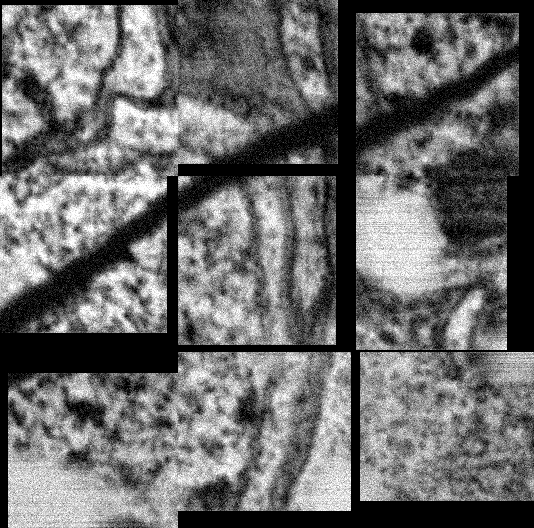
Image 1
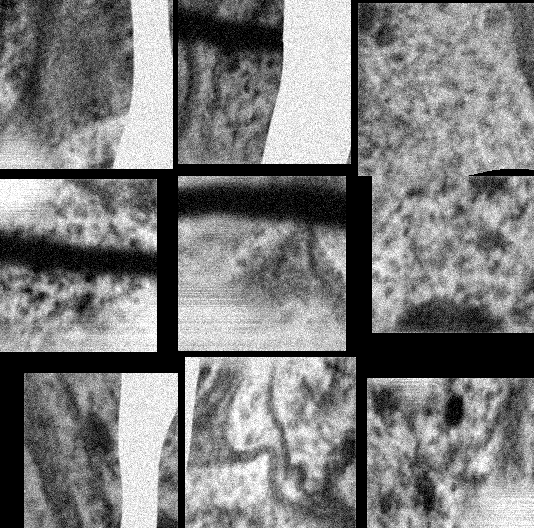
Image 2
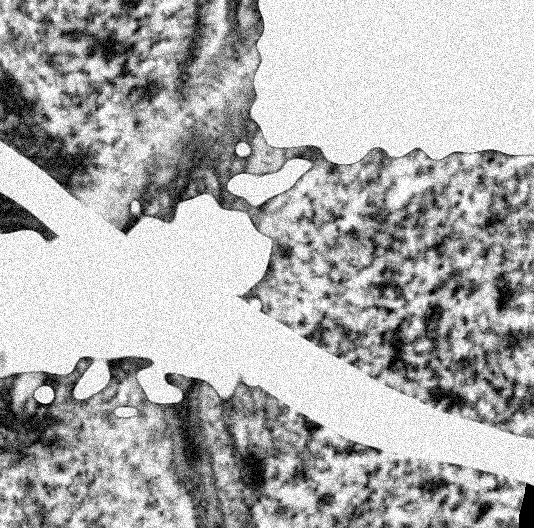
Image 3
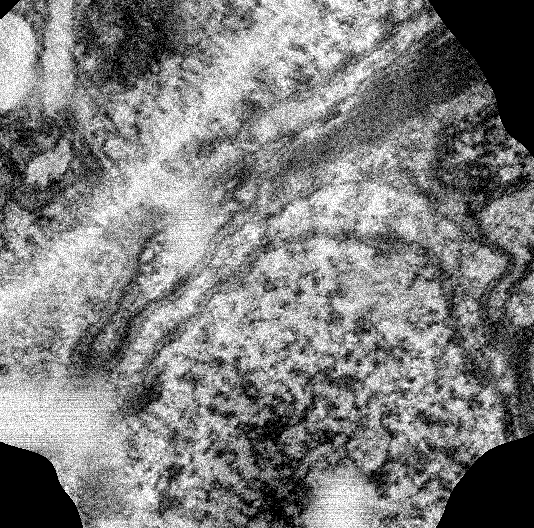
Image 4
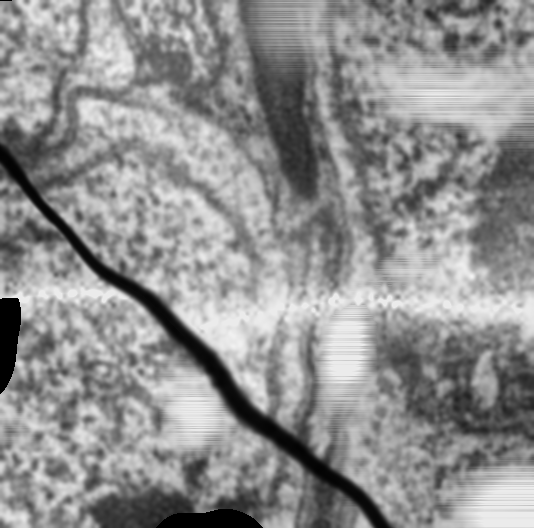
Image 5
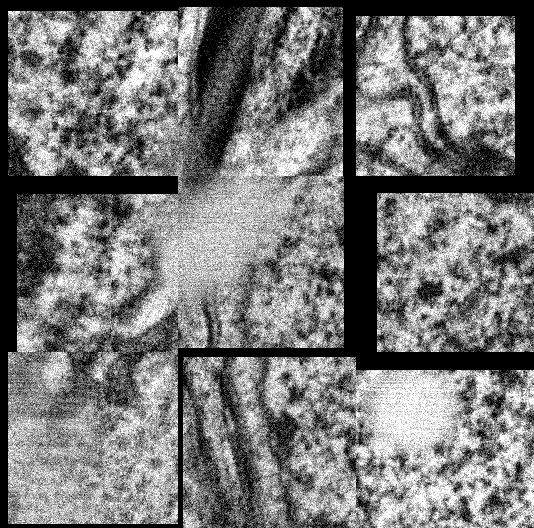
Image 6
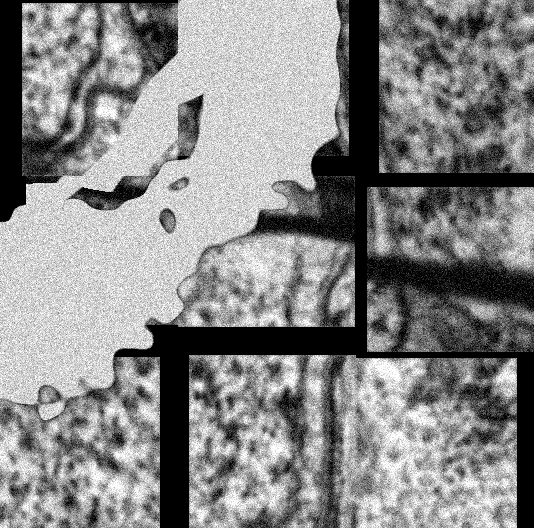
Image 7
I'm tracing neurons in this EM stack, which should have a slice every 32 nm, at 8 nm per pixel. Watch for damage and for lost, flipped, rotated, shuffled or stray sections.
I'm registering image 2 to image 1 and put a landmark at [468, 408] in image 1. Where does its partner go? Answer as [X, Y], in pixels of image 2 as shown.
[372, 74]

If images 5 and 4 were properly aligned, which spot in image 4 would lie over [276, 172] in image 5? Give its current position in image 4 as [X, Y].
[313, 180]

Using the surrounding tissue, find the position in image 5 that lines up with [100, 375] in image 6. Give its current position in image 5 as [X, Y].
[439, 392]

